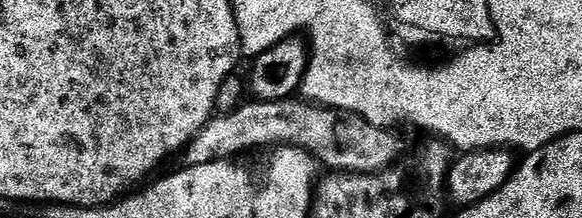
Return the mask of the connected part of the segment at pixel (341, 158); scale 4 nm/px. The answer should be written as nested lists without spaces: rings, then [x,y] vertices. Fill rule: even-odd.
[[[253,99],[247,100],[247,105],[242,105],[239,107],[235,113],[226,113],[223,117],[218,117],[219,115],[211,116],[208,123],[204,123],[204,127],[200,127],[200,131],[196,131],[193,138],[184,148],[184,152],[181,154],[183,166],[189,167],[192,165],[203,165],[204,163],[212,163],[213,161],[224,161],[227,159],[237,158],[237,153],[246,153],[249,149],[262,149],[265,145],[270,145],[269,147],[281,147],[284,145],[297,145],[300,149],[306,149],[309,153],[317,157],[319,162],[323,166],[327,165],[327,170],[330,171],[345,171],[348,173],[381,173],[382,170],[391,168],[399,160],[398,157],[402,153],[402,145],[398,142],[398,137],[389,128],[380,125],[369,125],[365,119],[362,117],[355,117],[353,115],[343,115],[337,109],[327,109],[318,103],[311,103],[309,100],[301,99],[291,99],[288,101],[256,101]]]

